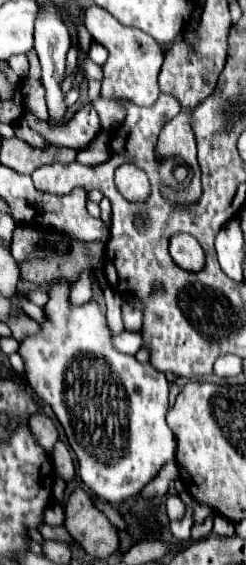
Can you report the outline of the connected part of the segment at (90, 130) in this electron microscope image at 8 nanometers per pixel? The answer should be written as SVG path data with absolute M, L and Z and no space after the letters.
M91 104L83 106L67 124L51 124L51 122L39 120L33 112L27 114L27 122L33 130L43 134L51 144L67 146L73 150L87 148L101 132L99 114Z

